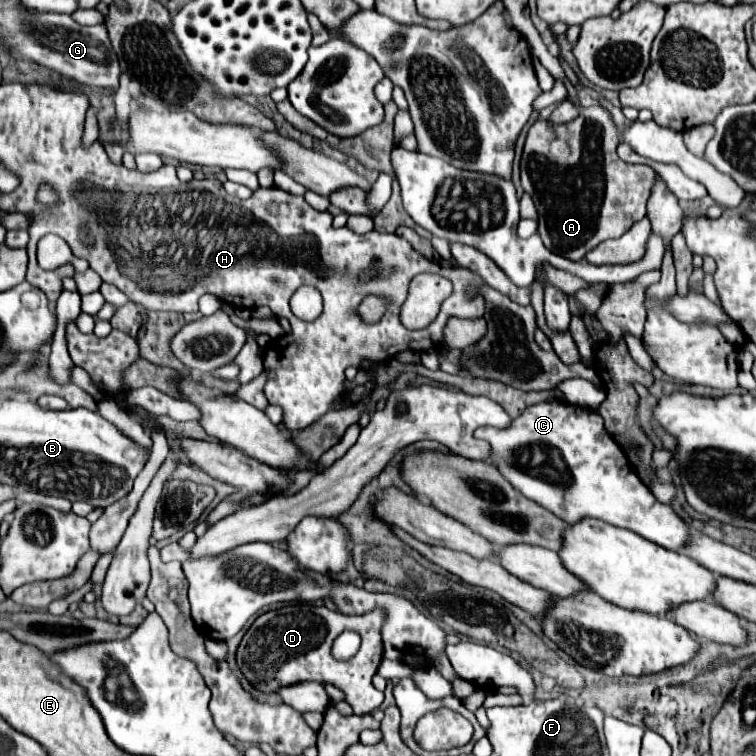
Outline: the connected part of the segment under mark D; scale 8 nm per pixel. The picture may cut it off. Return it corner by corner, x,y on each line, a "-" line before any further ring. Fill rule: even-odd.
284,605
276,611
260,615
252,627
246,631
236,659
238,667
246,679
266,693
276,693
278,687
292,685
298,681
320,681
332,683
346,695
346,703
352,705
356,715
366,715
376,711
384,693
374,689
372,677
382,661
382,625
386,623
384,609
372,609
364,615
342,615
340,611
330,611
316,605
-
345,630
357,632
361,637
360,651
350,661
336,661
330,655
332,641

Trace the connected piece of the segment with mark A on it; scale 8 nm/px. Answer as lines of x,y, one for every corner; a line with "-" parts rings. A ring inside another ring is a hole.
586,107
574,121
560,127
548,121
536,121
530,127
520,161
522,187
536,203
538,233
552,253
582,261
598,243
620,237
646,215
656,171
648,165
624,163
616,155
618,143
618,129
602,107

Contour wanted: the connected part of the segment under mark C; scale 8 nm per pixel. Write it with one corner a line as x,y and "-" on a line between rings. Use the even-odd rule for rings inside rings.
564,401
552,403
538,403
526,409
518,419
514,419
512,427
508,429
494,429
494,427
480,427
476,437
486,439
492,445
492,459
490,463
500,469
500,473
528,499
536,501
538,505
550,509
570,525
582,519
600,519
614,527
630,529
652,543
670,549
670,551
684,551
686,543
690,541
690,525
680,519
670,505
662,505
650,493
650,489
640,481
636,467
628,461
622,447
614,441
614,437
604,429
602,417
578,405
570,405

